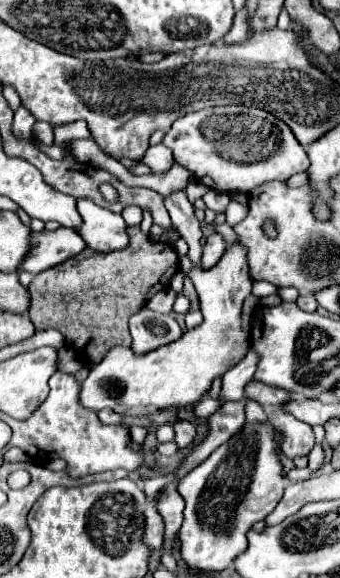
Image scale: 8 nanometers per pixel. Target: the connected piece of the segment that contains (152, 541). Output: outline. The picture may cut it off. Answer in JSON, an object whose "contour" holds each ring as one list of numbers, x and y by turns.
{"contour":[[151,499,147,503,145,509,145,533,143,533,143,543,151,549,151,551,159,551,161,543,163,543,163,521,159,519,157,511,155,511,155,499]]}

